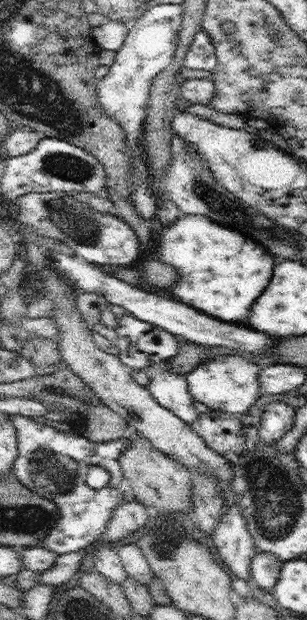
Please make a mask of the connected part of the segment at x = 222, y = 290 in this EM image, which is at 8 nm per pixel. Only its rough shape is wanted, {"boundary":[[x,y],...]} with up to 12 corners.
{"boundary":[[183,215],[158,227],[174,298],[230,323],[273,274],[261,244]]}

